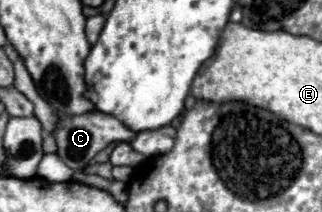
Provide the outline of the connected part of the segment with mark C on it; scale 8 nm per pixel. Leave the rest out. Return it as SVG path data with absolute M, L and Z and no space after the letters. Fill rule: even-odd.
M88 112L82 116L74 116L74 118L66 118L60 116L60 126L54 132L56 142L58 142L58 156L72 168L72 170L84 170L90 160L102 150L106 148L110 142L130 142L136 132L128 130L128 126L124 126L118 118L104 114L104 112Z

